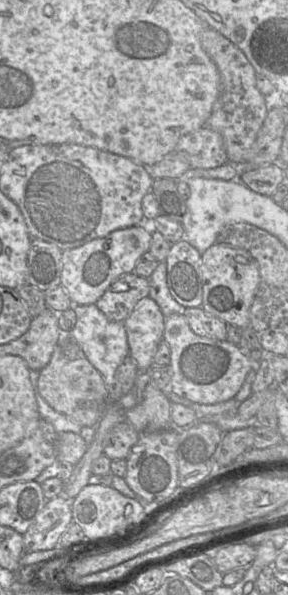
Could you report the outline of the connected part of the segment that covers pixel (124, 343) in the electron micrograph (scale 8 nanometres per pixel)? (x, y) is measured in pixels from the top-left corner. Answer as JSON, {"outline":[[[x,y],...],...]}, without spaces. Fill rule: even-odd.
{"outline":[[[95,303],[73,305],[73,309],[77,320],[70,335],[82,348],[88,361],[102,375],[108,392],[112,393],[116,369],[130,353],[124,321],[108,319]]]}

